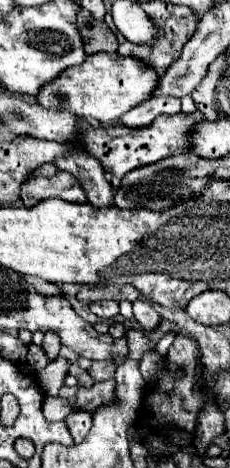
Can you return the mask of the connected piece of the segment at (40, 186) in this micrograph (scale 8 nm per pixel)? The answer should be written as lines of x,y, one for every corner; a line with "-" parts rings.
58,172
52,178
44,176
30,176
22,184
20,198
24,206
32,208
34,204
46,200
46,198
62,198
66,202
86,202
86,194
80,188
80,184
70,176
68,172

